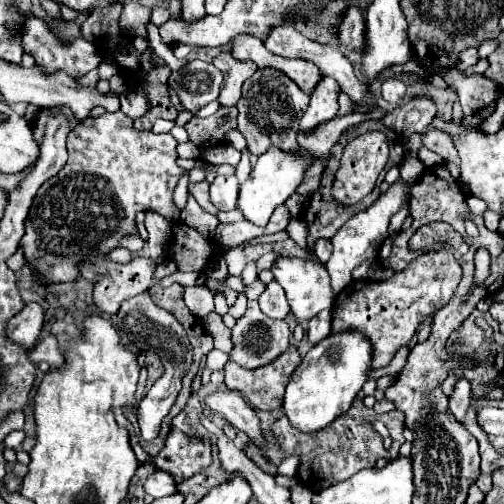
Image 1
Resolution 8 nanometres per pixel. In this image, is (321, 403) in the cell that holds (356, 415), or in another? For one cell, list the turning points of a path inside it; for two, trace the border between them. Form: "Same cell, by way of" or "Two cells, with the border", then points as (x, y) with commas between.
Two cells, with the border (285, 416), (291, 421), (292, 427), (297, 428), (297, 430), (306, 433), (316, 432), (331, 425), (339, 416), (347, 412), (358, 398)

